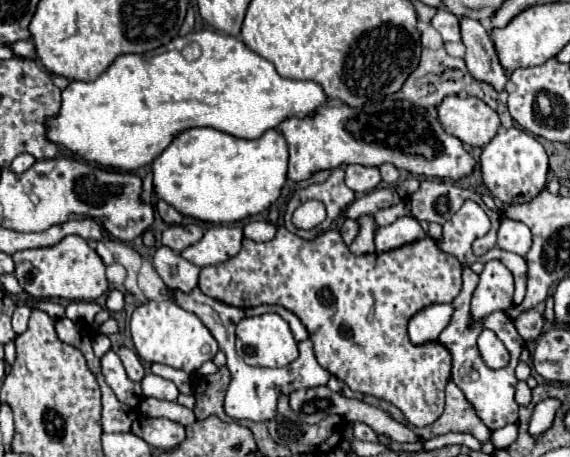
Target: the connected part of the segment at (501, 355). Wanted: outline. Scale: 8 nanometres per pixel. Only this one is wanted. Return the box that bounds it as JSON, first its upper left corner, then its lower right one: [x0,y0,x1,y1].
[478,329,508,369]

